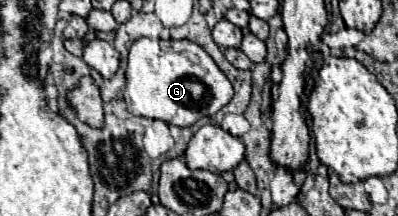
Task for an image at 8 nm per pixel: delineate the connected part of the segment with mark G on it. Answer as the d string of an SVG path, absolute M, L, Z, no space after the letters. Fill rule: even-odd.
M138 39L130 47L126 67L126 99L130 113L160 119L176 127L190 127L198 119L214 115L230 103L232 83L218 69L214 59L190 39Z

